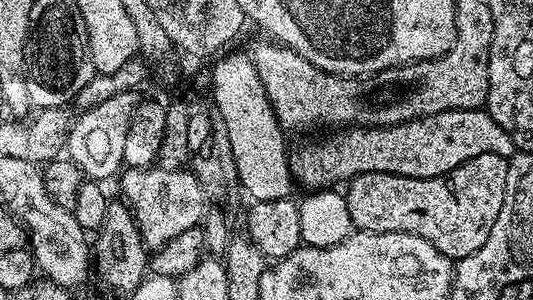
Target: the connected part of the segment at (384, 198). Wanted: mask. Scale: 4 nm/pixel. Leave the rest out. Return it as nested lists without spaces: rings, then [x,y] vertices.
[[[491,152],[464,162],[447,176],[408,178],[383,172],[360,174],[345,185],[346,213],[359,232],[416,234],[424,242],[432,242],[451,262],[457,262],[476,254],[488,242],[492,222],[496,222],[500,206],[504,206],[507,178],[507,157]]]

